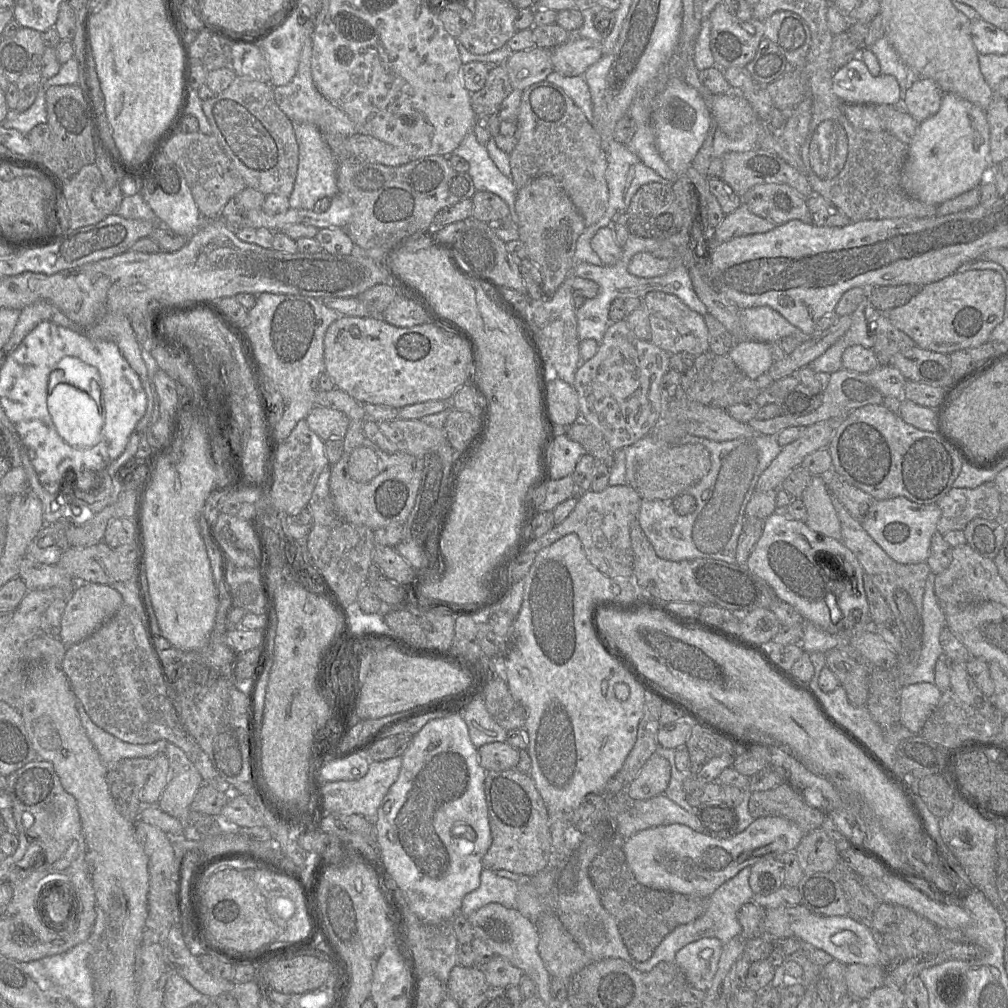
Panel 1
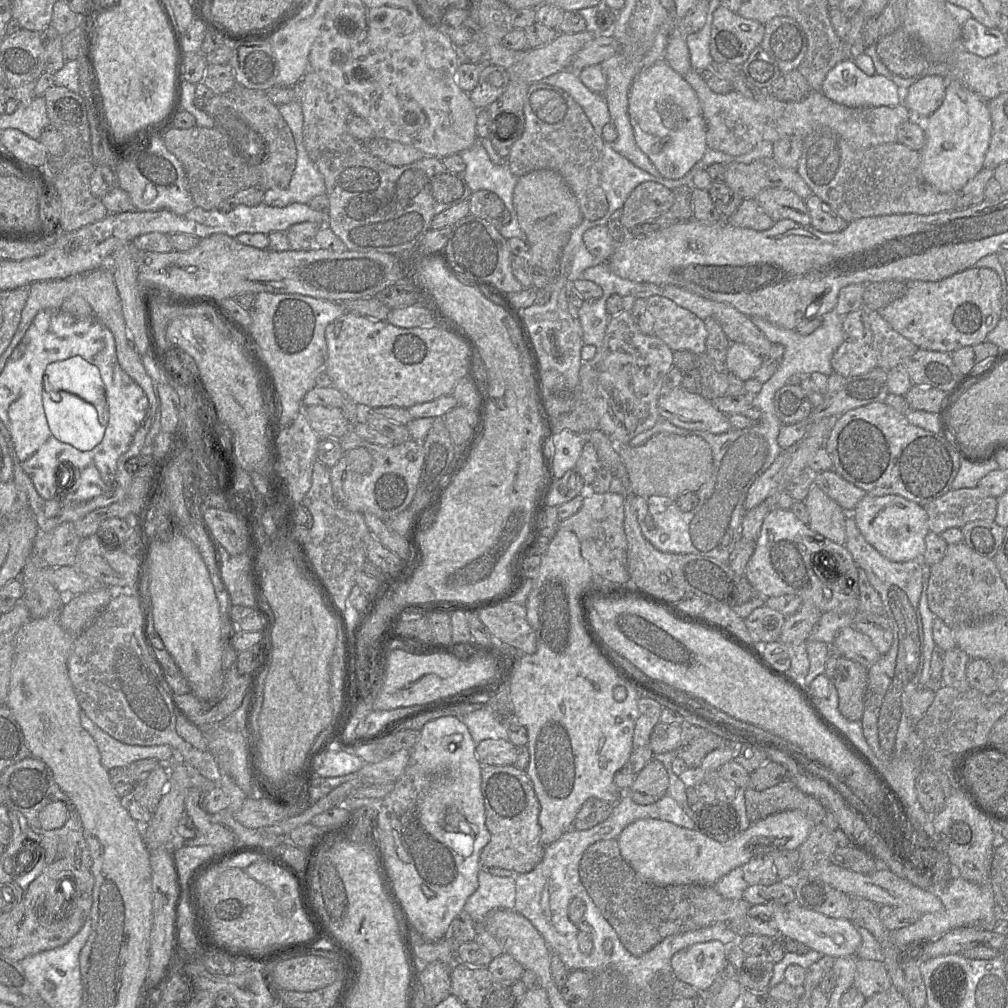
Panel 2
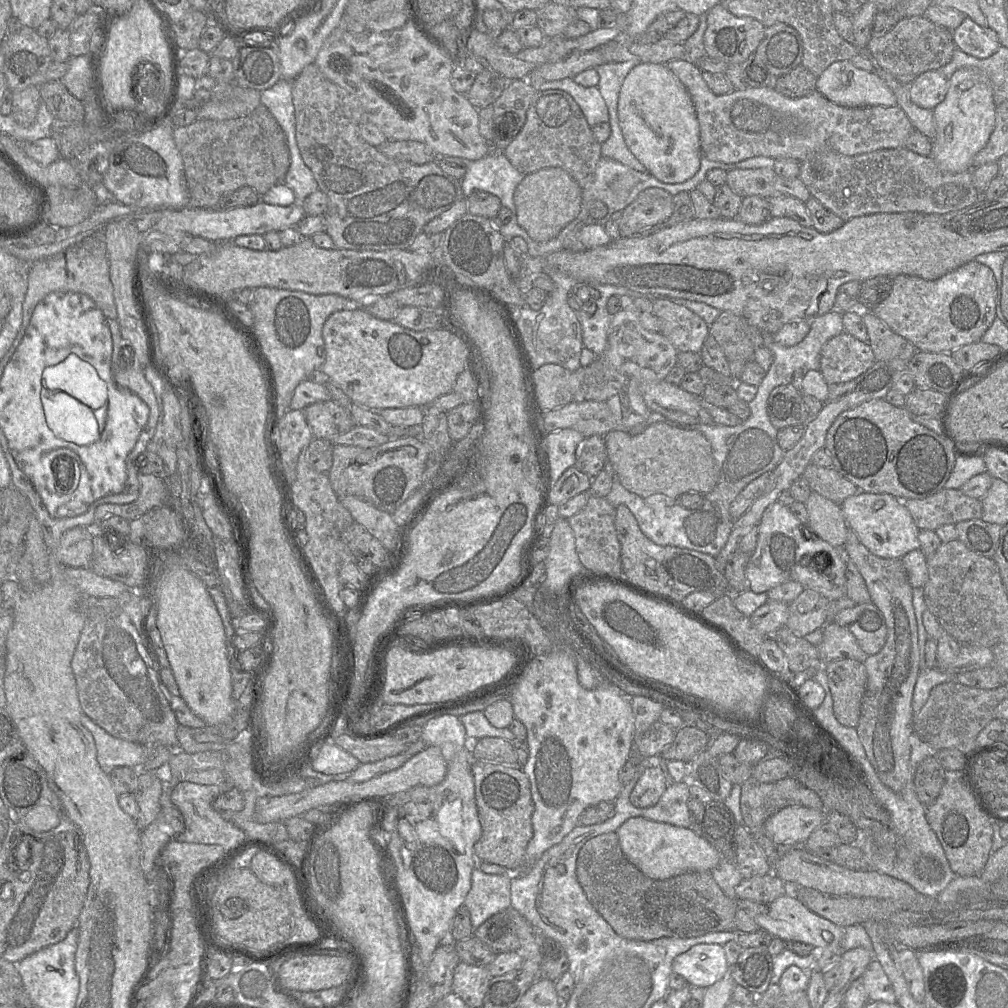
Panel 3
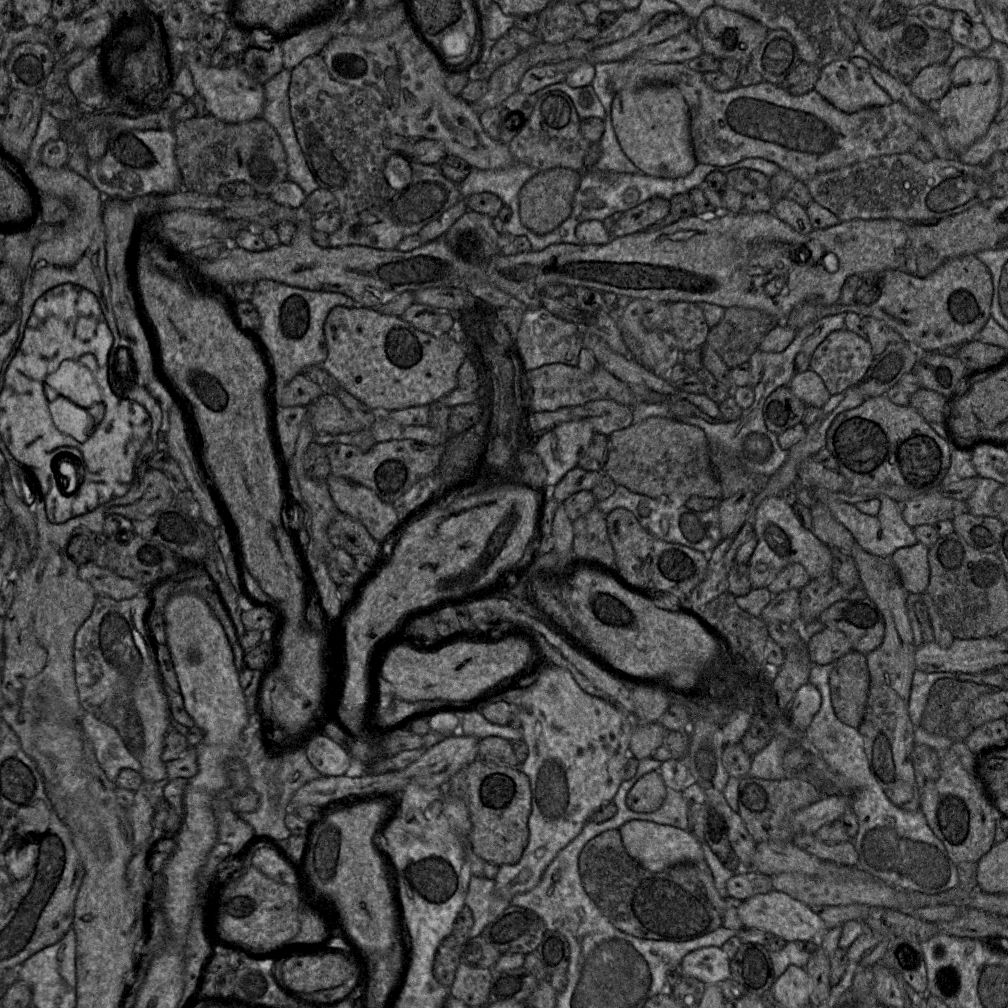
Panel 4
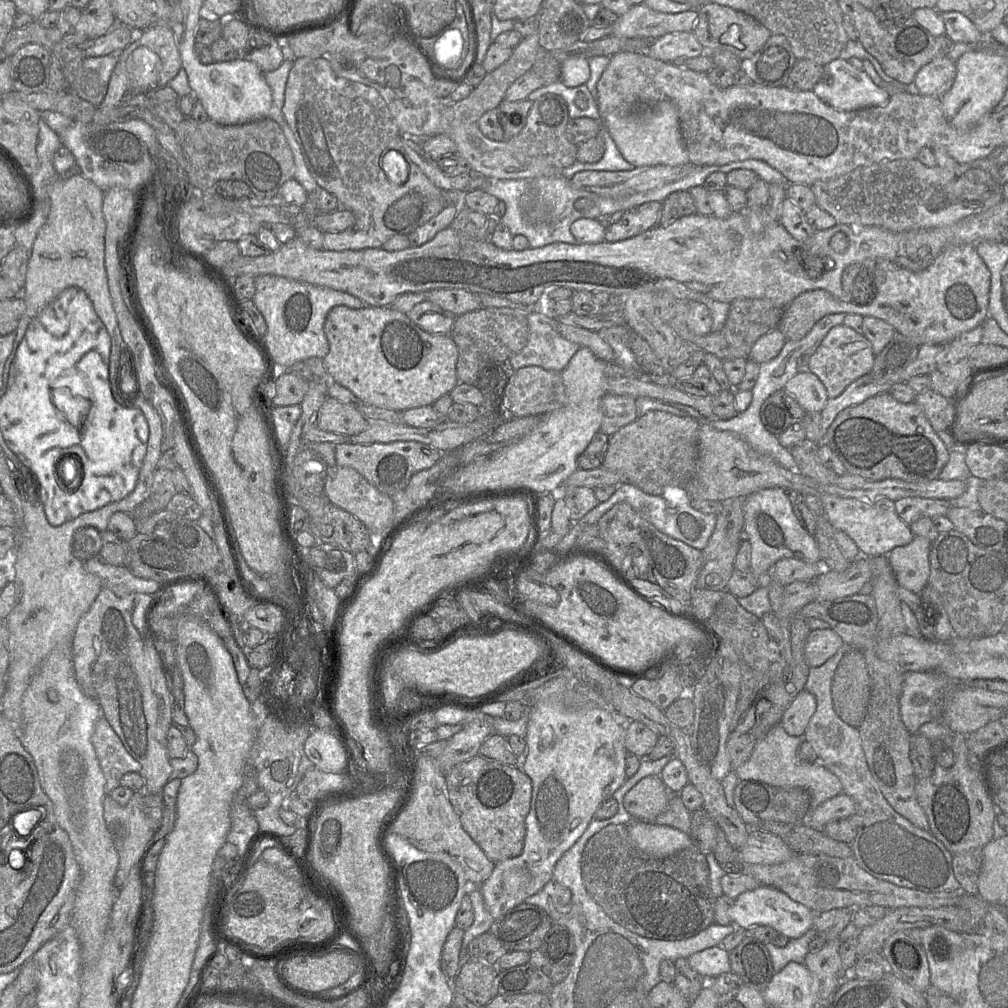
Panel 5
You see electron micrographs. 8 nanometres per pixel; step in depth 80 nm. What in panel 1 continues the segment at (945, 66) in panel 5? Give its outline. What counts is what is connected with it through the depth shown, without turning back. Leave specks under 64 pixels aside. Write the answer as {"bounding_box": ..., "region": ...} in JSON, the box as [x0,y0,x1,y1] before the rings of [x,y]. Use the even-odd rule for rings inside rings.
{"bounding_box":[901,79,944,124],"region":[[[918,79],[908,90],[901,107],[919,124],[940,109],[944,93],[931,79]]]}

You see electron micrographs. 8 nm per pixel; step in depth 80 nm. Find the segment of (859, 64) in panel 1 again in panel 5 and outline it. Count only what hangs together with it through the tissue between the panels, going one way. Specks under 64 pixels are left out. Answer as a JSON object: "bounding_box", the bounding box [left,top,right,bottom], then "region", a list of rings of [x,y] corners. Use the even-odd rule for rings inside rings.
{"bounding_box":[812,58,891,111],"region":[[[837,58],[824,65],[822,78],[812,89],[823,102],[840,111],[854,111],[867,107],[886,105],[891,94],[878,87],[865,71],[856,69],[846,60]]]}

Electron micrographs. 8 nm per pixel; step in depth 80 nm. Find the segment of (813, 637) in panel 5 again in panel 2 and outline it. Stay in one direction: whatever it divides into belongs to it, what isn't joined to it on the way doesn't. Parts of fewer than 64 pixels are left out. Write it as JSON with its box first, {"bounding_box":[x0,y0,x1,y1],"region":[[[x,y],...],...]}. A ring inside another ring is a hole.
{"bounding_box":[830,626,882,668],"region":[[[852,626],[840,630],[830,647],[834,654],[857,661],[866,668],[882,656],[871,639]]]}

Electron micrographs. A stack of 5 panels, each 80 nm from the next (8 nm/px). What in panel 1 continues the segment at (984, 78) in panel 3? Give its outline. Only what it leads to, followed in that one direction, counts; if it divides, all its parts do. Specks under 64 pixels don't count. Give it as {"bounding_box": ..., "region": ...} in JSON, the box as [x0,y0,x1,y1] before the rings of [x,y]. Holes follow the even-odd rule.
{"bounding_box":[901,93,991,205],"region":[[[945,93],[938,112],[920,123],[908,145],[901,185],[910,196],[928,205],[939,205],[975,187],[991,170],[990,128],[986,111],[953,93]]]}

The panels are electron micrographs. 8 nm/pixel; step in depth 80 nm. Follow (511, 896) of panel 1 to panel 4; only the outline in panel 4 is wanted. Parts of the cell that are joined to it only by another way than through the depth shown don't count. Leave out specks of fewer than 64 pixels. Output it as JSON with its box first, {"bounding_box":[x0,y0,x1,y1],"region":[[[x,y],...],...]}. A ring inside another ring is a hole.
{"bounding_box":[465,875,510,938],"region":[[[472,875],[465,905],[471,909],[474,919],[468,938],[474,938],[480,935],[489,923],[510,906],[510,901],[496,893],[494,879]]]}

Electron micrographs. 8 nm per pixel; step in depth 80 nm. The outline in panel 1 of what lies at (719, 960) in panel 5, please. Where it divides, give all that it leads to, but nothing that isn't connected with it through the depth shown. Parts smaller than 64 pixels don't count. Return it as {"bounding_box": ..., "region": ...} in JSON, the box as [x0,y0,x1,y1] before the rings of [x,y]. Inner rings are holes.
{"bounding_box":[674,938,723,992],"region":[[[704,938],[677,952],[674,962],[684,973],[688,985],[704,992],[710,988],[723,946],[717,938]]]}

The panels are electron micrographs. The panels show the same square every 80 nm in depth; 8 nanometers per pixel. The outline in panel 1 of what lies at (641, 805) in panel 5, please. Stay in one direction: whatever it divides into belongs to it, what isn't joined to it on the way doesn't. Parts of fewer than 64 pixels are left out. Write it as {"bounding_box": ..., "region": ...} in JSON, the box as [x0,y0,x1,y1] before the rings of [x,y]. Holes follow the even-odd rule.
{"bounding_box":[627,753,671,800],"region":[[[654,753],[644,764],[637,777],[627,786],[633,800],[649,800],[665,793],[671,778],[669,762]]]}

